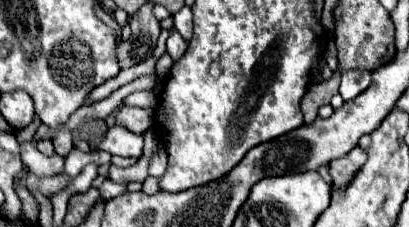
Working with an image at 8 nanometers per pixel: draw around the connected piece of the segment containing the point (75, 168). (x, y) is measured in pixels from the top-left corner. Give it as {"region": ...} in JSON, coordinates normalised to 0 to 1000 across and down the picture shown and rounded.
{"region":[[[178,648],[156,696],[156,762],[174,784],[183,784],[218,714],[215,678]]]}

